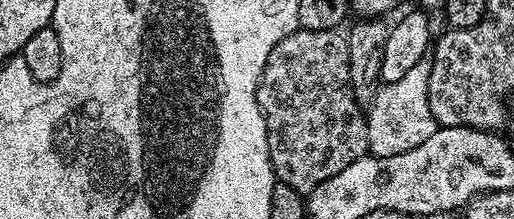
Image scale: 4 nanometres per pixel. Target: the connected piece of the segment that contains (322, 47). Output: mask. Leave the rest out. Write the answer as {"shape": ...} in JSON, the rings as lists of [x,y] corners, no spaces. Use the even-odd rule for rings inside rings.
{"shape":[[[298,27],[286,35],[286,39],[275,45],[266,59],[256,98],[268,132],[272,171],[279,184],[294,187],[294,191],[305,195],[310,194],[318,183],[326,183],[330,175],[338,175],[342,167],[350,167],[350,163],[368,153],[368,118],[352,94],[350,51],[347,36],[343,32]]]}

